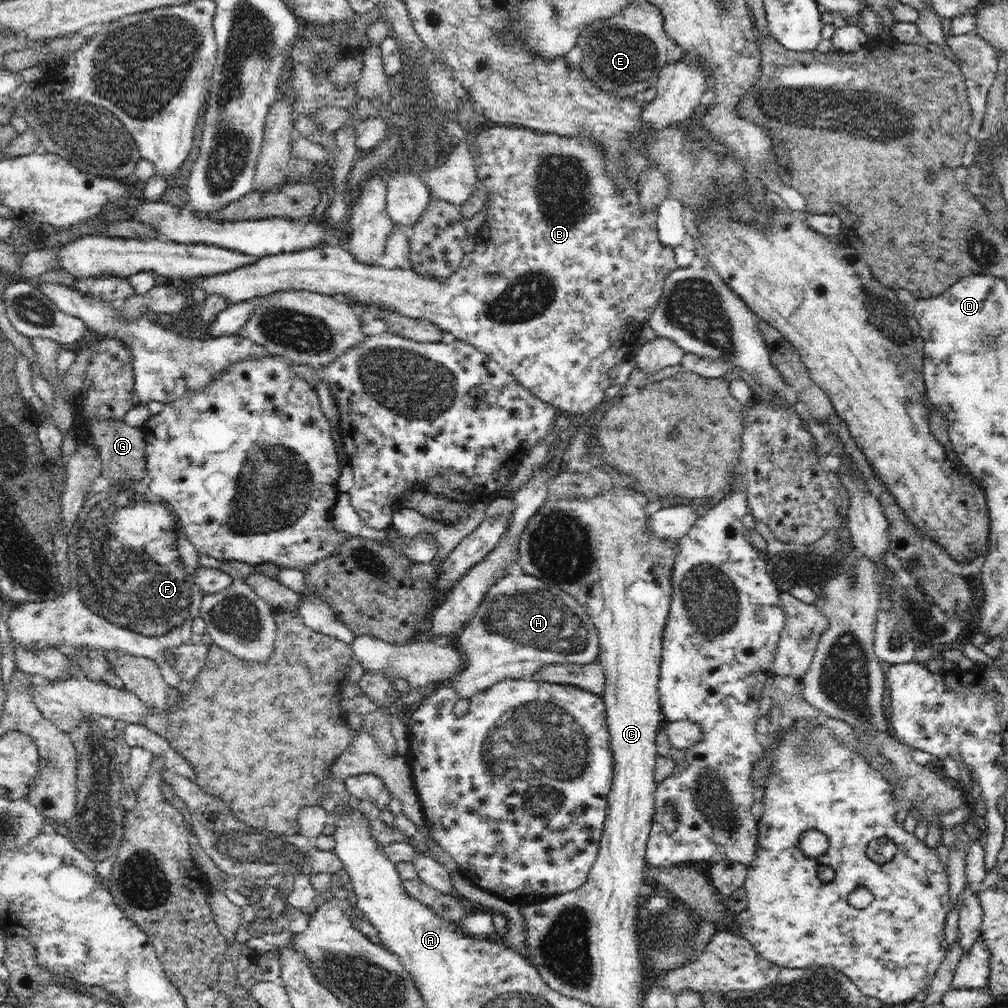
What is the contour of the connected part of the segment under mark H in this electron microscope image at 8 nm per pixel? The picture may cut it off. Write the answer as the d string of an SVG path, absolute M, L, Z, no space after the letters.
M525 572L504 575L494 583L483 596L473 617L458 637L458 652L465 657L464 670L449 682L458 698L469 699L473 694L482 693L502 681L534 677L548 665L587 665L599 656L599 633L584 606L554 584L542 582Z

